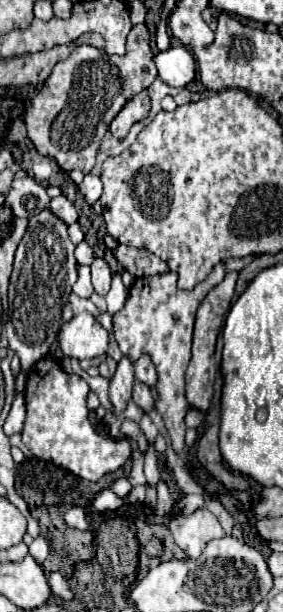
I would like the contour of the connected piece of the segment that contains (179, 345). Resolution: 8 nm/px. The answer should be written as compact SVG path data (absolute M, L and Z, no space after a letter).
M219 262L211 270L209 278L205 278L201 284L197 284L193 290L179 290L177 288L177 274L165 272L149 278L137 278L129 290L125 306L113 316L113 336L119 346L119 350L131 358L137 360L145 354L151 356L155 368L157 368L157 410L163 412L163 420L173 444L173 450L179 456L185 456L185 412L189 410L189 404L185 400L185 368L191 360L191 336L193 336L193 322L195 312L205 298L205 294L217 286L225 276L225 266Z

